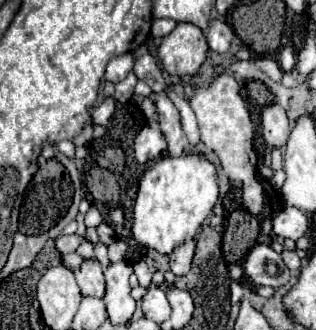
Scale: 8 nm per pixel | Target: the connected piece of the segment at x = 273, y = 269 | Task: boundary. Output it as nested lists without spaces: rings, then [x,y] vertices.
[[[258,243],[244,257],[244,273],[254,285],[270,285],[280,287],[290,279],[290,271],[284,265],[280,253],[276,253],[270,245]]]

